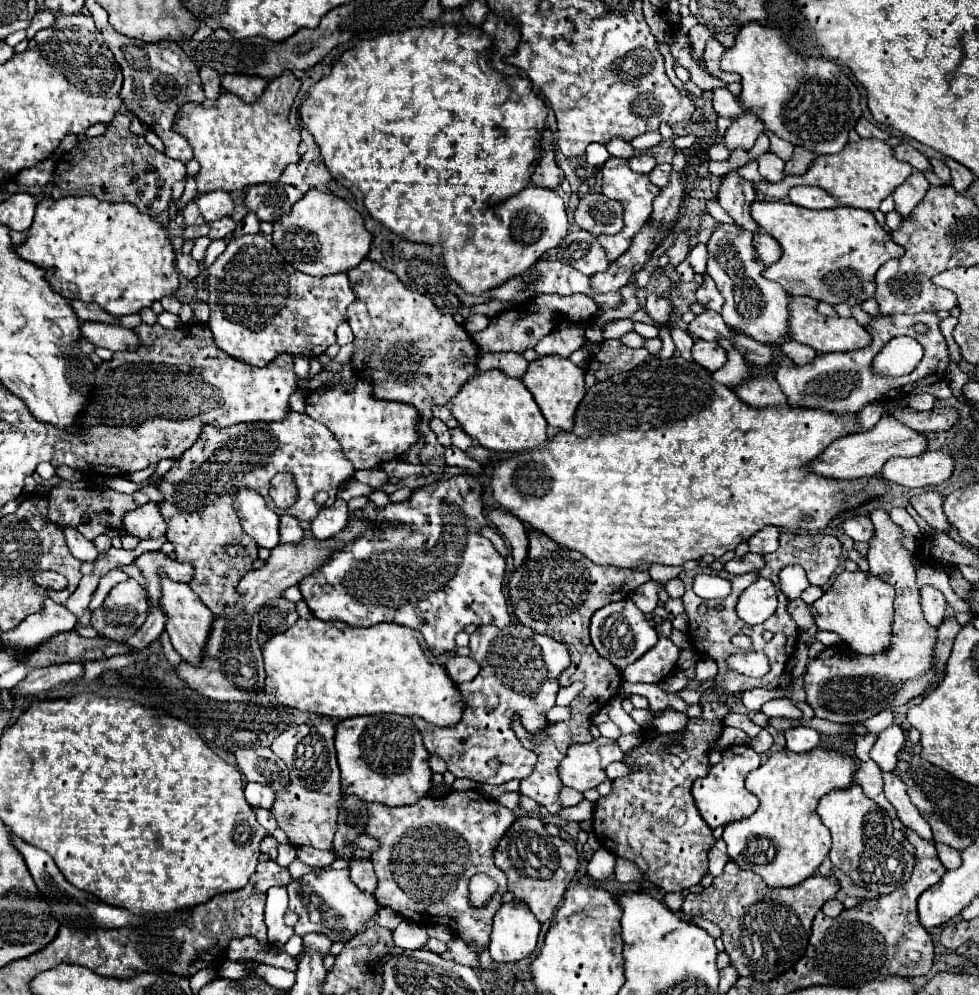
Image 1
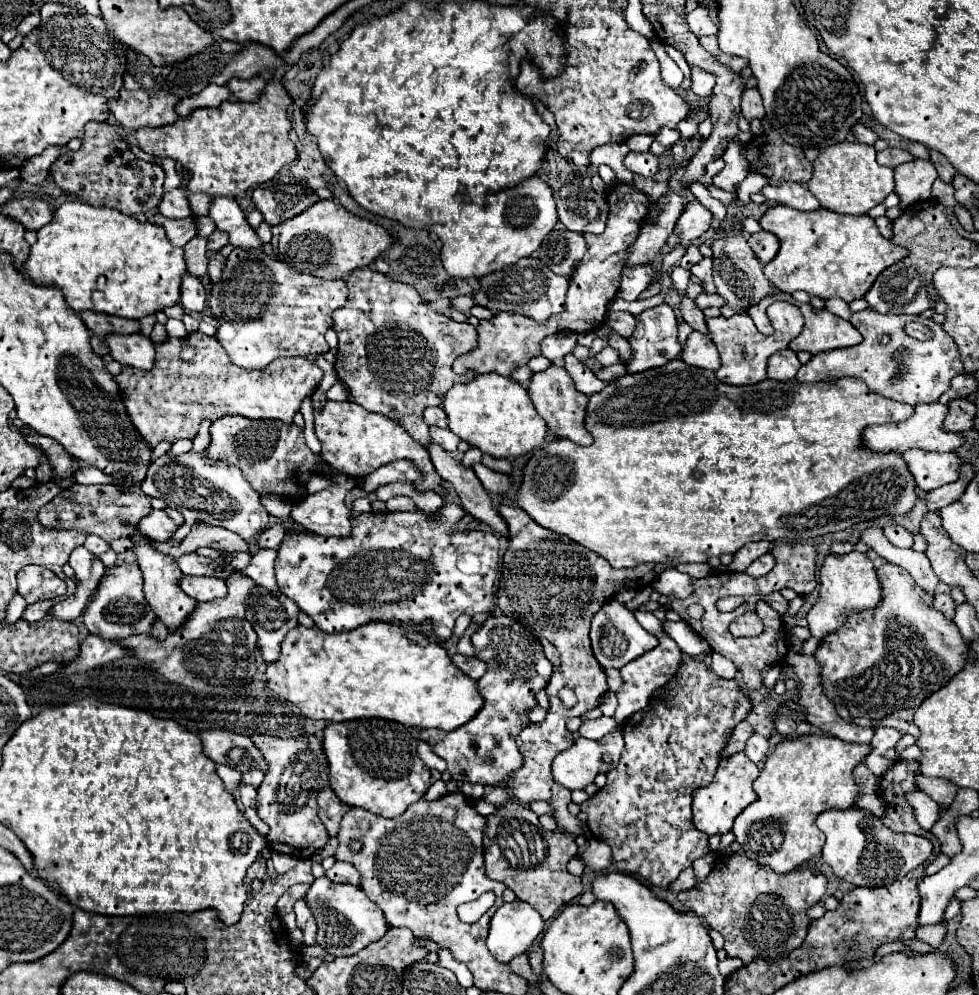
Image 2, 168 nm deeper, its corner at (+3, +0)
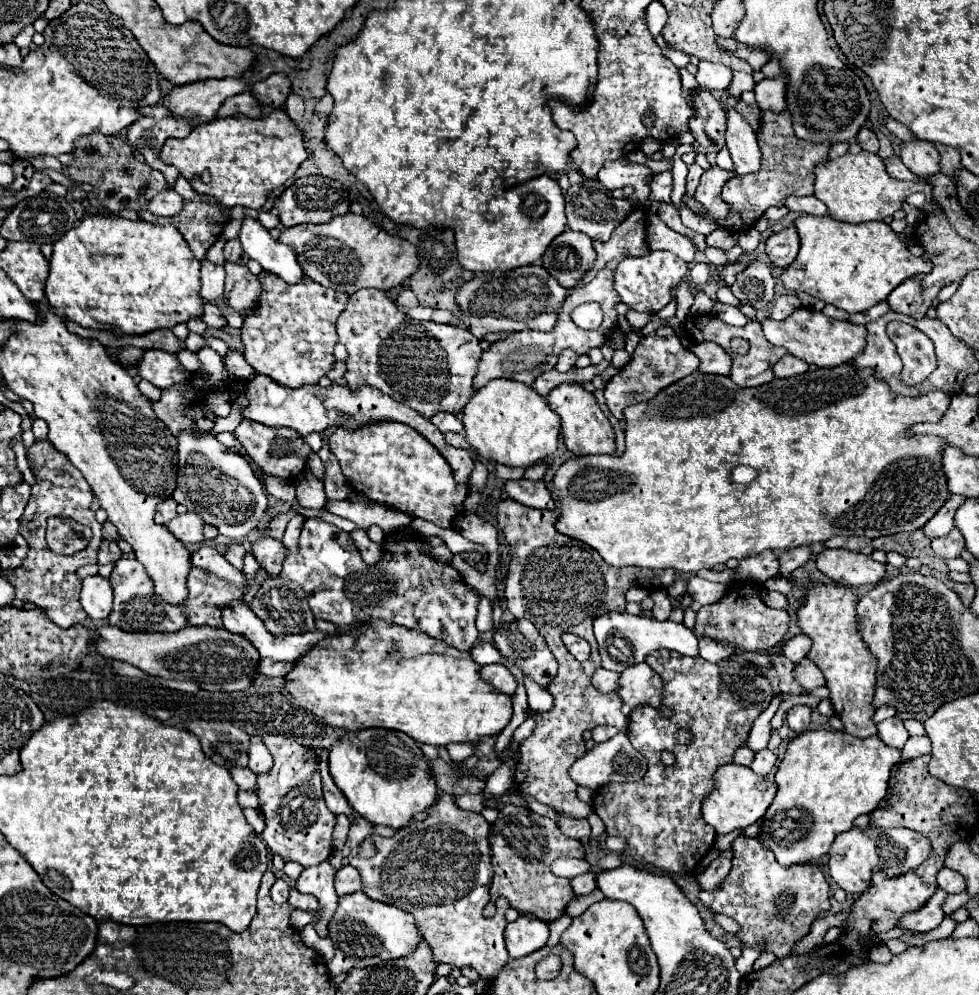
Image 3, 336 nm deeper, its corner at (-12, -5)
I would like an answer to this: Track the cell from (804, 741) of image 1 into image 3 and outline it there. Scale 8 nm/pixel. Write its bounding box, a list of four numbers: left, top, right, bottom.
[786,705,812,733]

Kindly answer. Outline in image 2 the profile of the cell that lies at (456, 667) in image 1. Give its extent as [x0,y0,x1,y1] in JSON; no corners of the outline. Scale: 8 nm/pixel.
[453,654,485,680]

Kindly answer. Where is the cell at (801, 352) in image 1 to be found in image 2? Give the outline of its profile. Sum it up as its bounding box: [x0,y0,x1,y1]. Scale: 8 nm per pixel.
[767,348,801,382]

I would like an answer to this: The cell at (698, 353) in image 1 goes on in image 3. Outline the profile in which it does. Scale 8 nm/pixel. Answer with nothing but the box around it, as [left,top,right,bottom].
[692,343,730,375]

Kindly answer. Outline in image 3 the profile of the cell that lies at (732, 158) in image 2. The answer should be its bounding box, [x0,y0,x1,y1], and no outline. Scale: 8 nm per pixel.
[726,109,760,175]

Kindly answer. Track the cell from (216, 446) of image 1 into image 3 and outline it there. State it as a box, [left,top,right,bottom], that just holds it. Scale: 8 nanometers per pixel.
[236,419,312,481]

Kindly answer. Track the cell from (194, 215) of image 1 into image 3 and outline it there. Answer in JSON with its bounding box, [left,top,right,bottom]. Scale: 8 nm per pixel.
[148,189,184,217]

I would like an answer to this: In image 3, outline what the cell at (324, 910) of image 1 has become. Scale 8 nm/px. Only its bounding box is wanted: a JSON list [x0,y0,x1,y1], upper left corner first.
[328,891,424,975]

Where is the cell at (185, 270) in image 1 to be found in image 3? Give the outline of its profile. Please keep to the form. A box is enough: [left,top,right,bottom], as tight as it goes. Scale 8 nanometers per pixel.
[202,303,226,329]

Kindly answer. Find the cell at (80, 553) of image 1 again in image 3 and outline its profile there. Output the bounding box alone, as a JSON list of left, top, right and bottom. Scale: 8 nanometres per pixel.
[80,575,112,621]

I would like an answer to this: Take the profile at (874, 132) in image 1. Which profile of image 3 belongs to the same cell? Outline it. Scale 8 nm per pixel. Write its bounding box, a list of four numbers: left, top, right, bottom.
[856,127,878,153]

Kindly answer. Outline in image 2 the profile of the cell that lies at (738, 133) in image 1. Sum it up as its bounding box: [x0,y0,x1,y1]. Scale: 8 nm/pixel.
[741,88,765,120]

